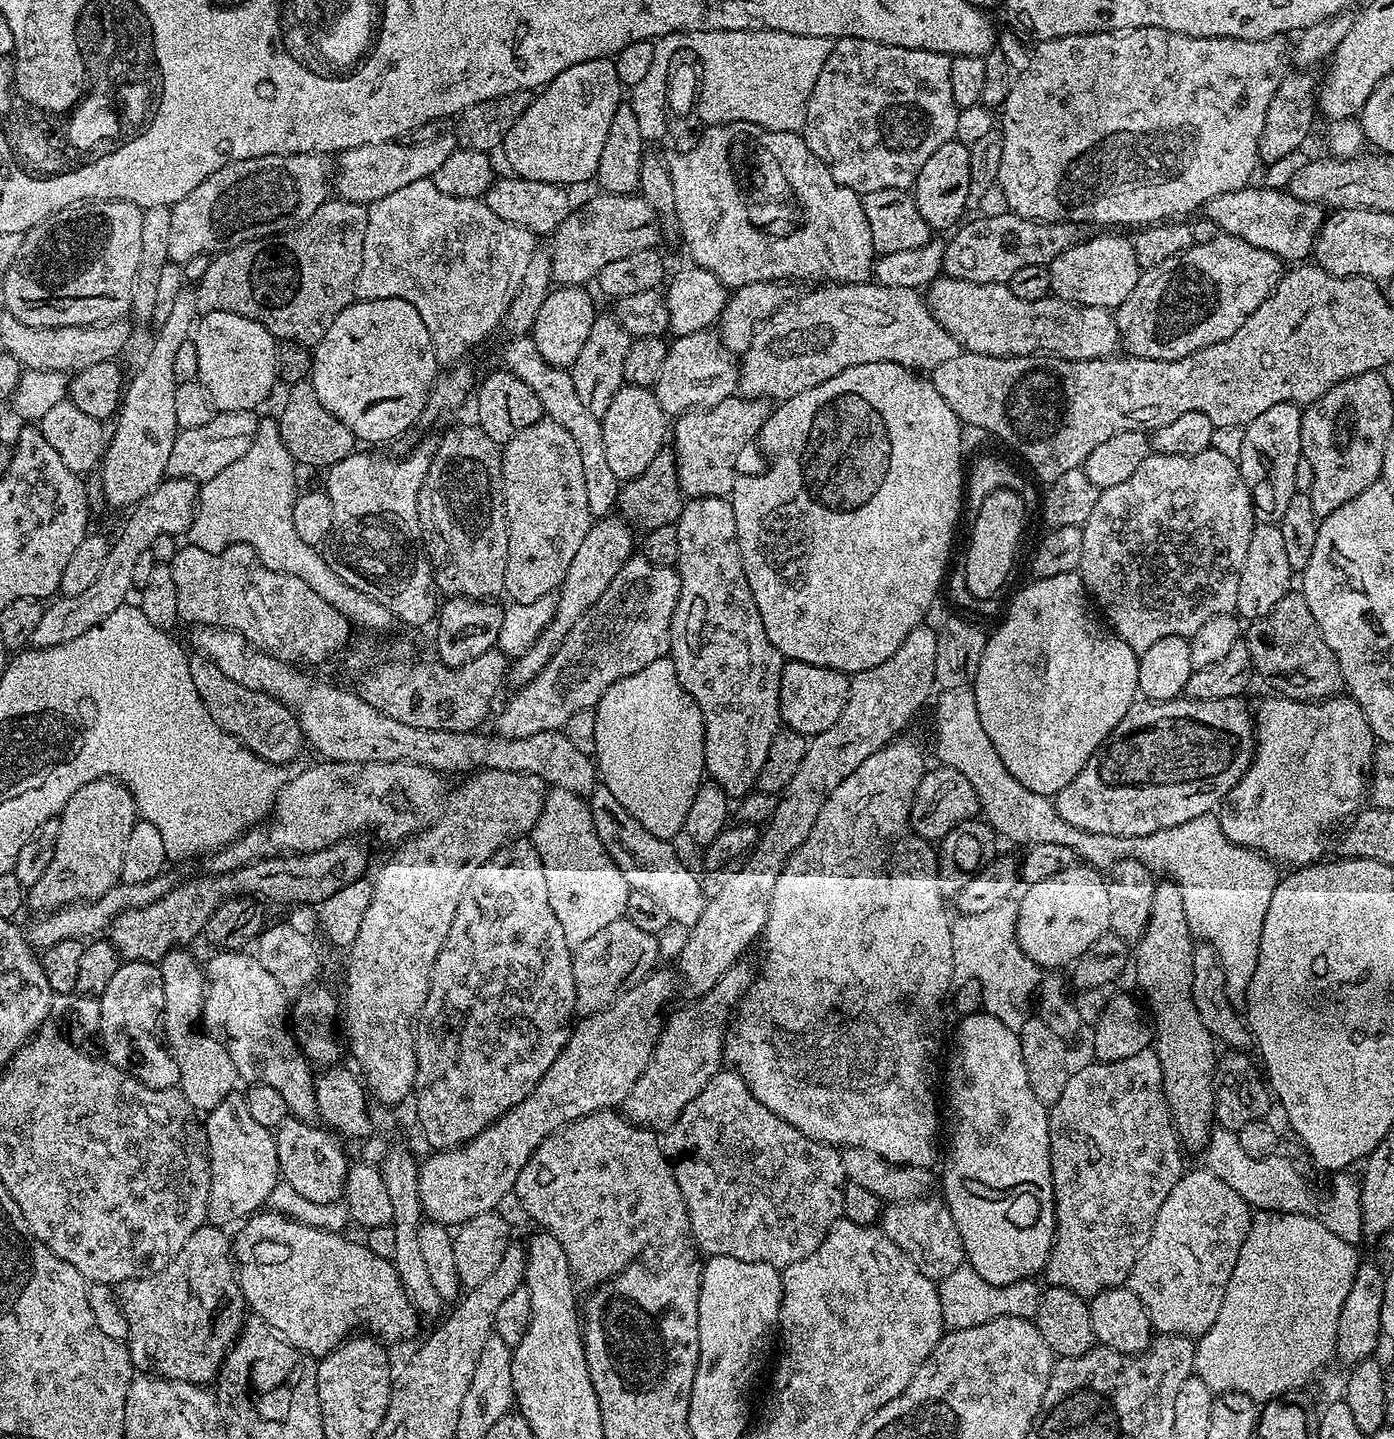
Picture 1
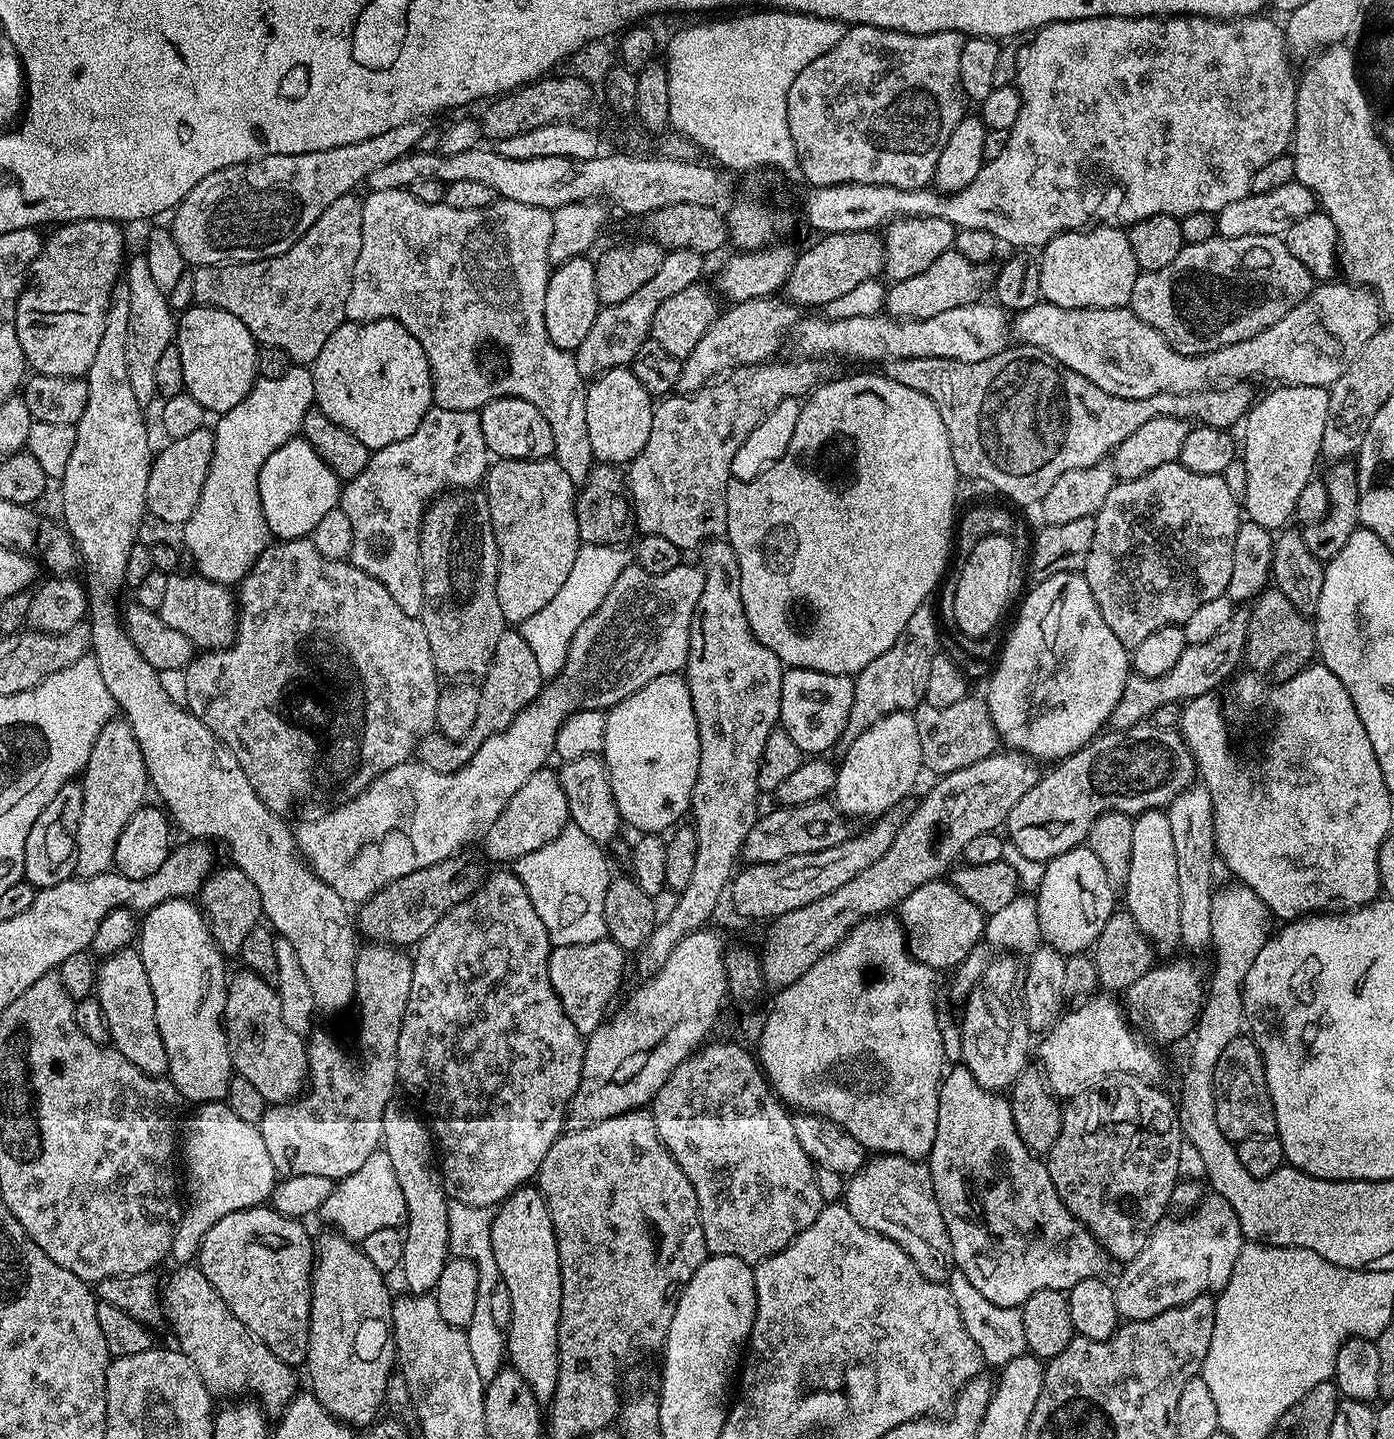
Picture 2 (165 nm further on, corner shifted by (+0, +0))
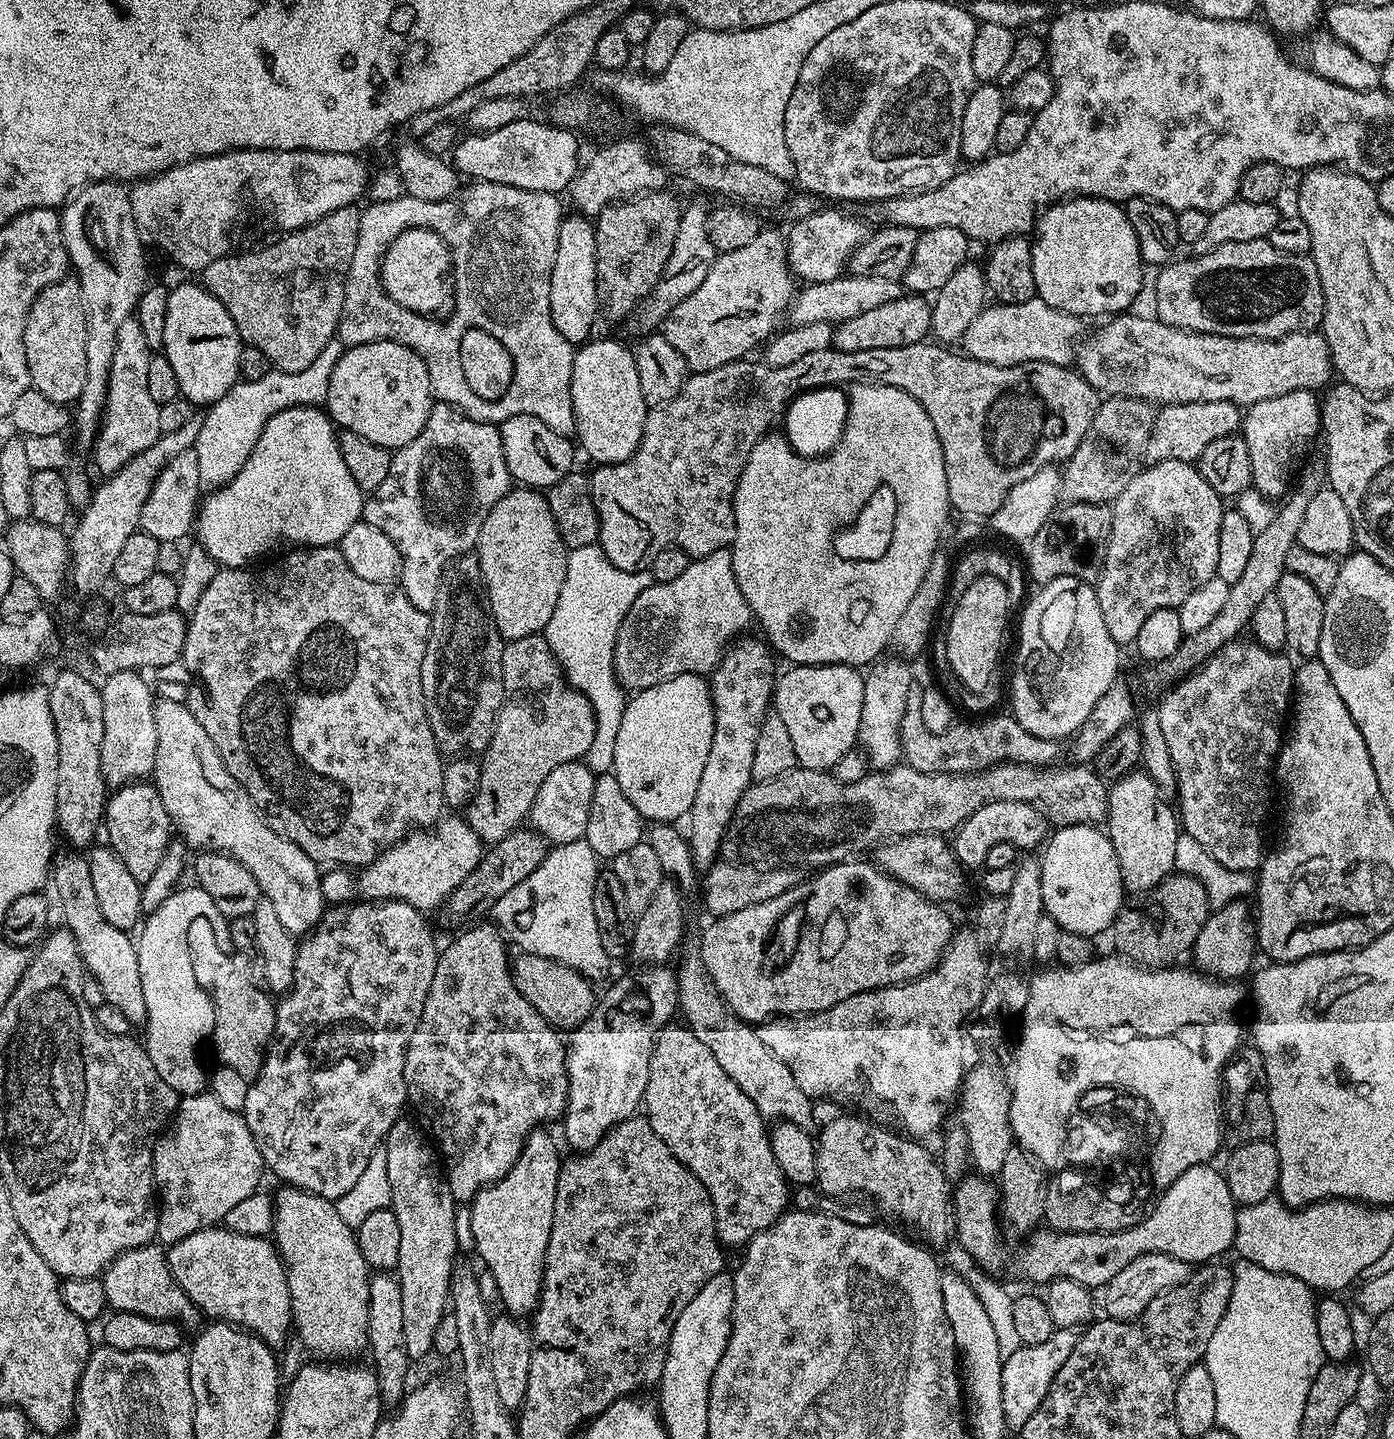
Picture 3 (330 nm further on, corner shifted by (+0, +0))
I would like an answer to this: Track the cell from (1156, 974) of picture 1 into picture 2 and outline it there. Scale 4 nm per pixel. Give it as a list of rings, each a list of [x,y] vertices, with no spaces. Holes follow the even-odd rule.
[[[1164,810],[1141,812],[1132,821],[1134,842],[1130,846],[1130,874],[1122,889],[1122,904],[1134,922],[1146,934],[1157,953],[1172,952],[1181,947],[1180,942],[1180,908],[1182,898],[1178,891],[1178,858],[1174,854],[1174,834],[1170,834],[1168,813]]]

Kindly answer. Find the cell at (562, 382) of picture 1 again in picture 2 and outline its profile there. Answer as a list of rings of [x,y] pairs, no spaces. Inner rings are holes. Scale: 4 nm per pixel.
[[[407,188],[378,190],[377,192],[369,191],[367,195],[363,197],[364,205],[362,206],[362,250],[358,250],[358,262],[354,262],[354,278],[350,286],[350,298],[346,298],[347,319],[357,324],[364,324],[367,320],[396,320],[402,326],[406,326],[406,330],[410,330],[410,334],[414,334],[414,338],[418,338],[419,343],[426,342],[426,346],[430,348],[430,344],[434,344],[434,332],[440,332],[440,324],[436,324],[436,322],[438,322],[438,314],[442,312],[442,308],[454,308],[454,304],[478,304],[478,302],[480,304],[482,302],[490,302],[490,304],[530,304],[530,310],[528,310],[530,312],[530,324],[520,324],[520,332],[528,334],[528,372],[524,372],[524,380],[520,382],[516,378],[516,374],[514,376],[506,376],[508,370],[512,370],[512,362],[510,362],[506,346],[496,338],[490,348],[484,348],[484,350],[474,354],[476,366],[484,374],[492,372],[492,376],[490,376],[492,382],[488,382],[484,386],[484,390],[466,390],[464,394],[462,392],[448,394],[448,392],[440,390],[438,386],[432,386],[433,401],[437,408],[462,410],[463,412],[476,412],[487,406],[489,400],[497,400],[500,396],[512,396],[513,394],[518,394],[518,398],[522,398],[526,402],[534,402],[534,406],[538,406],[538,410],[542,410],[542,418],[546,418],[546,422],[550,422],[550,434],[554,434],[554,446],[556,447],[554,459],[560,463],[562,470],[566,470],[566,475],[570,478],[572,484],[577,486],[585,484],[594,467],[594,457],[590,450],[590,433],[586,430],[586,394],[588,393],[586,377],[578,374],[575,355],[562,350],[558,346],[554,346],[550,342],[550,334],[546,334],[546,286],[550,275],[550,263],[547,255],[554,221],[551,211],[538,206],[522,206],[522,202],[501,199],[497,199],[496,203],[478,210],[454,210],[454,206],[446,206],[444,203],[418,202],[418,198],[414,198],[414,194]],[[530,360],[534,360],[534,380],[530,378],[530,372],[532,372],[530,370]]]

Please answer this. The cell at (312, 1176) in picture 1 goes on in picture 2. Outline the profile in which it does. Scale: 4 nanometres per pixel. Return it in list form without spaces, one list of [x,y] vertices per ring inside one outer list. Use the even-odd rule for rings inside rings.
[[[369,943],[361,947],[356,954],[356,995],[354,997],[355,1007],[360,1007],[360,1021],[356,1024],[356,1036],[360,1039],[360,1056],[364,1059],[364,1068],[355,1068],[352,1060],[340,1049],[340,1044],[328,1032],[313,1031],[307,1037],[306,1047],[308,1049],[308,1079],[306,1081],[306,1091],[297,1096],[296,1099],[288,1101],[286,1104],[273,1104],[264,1112],[263,1118],[259,1122],[262,1142],[266,1142],[266,1150],[270,1153],[270,1162],[274,1162],[277,1173],[281,1177],[314,1174],[319,1177],[330,1178],[335,1182],[344,1180],[348,1175],[354,1174],[356,1170],[361,1170],[366,1158],[370,1154],[378,1151],[382,1144],[384,1131],[382,1130],[382,1114],[387,1104],[394,1099],[394,1092],[398,1084],[396,1071],[398,1070],[398,1030],[402,1026],[402,1018],[406,1014],[406,1002],[410,998],[410,978],[412,977],[412,956],[407,951],[401,950],[396,946],[386,944]]]

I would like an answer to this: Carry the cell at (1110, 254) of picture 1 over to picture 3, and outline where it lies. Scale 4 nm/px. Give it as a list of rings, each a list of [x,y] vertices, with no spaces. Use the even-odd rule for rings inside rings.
[[[1074,196],[1065,198],[1050,207],[1045,208],[1040,213],[1035,225],[1032,241],[1032,257],[1034,258],[1034,286],[1038,299],[1046,302],[1050,306],[1054,306],[1058,310],[1068,312],[1072,316],[1087,318],[1087,316],[1104,316],[1100,318],[1108,318],[1113,314],[1124,314],[1129,311],[1128,308],[1136,300],[1136,295],[1140,292],[1140,287],[1144,284],[1145,265],[1140,259],[1140,251],[1138,250],[1138,238],[1134,238],[1134,226],[1130,226],[1128,216],[1124,213],[1123,207],[1119,203],[1111,200],[1099,200],[1093,196]]]

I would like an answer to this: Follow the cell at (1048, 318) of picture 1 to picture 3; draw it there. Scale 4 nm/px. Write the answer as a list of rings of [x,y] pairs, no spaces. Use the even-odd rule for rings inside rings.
[[[1113,315],[1107,322],[1101,323],[1104,325],[1089,340],[1087,337],[1076,350],[1080,375],[1090,387],[1105,397],[1129,396],[1149,401],[1156,406],[1223,400],[1229,400],[1237,406],[1247,406],[1257,404],[1259,400],[1266,398],[1278,398],[1282,394],[1290,394],[1294,390],[1323,389],[1334,376],[1332,355],[1324,333],[1320,330],[1286,334],[1277,340],[1261,340],[1251,336],[1215,336],[1201,332],[1187,332],[1163,324],[1159,318],[1153,318],[1151,315],[1150,317],[1132,315]]]

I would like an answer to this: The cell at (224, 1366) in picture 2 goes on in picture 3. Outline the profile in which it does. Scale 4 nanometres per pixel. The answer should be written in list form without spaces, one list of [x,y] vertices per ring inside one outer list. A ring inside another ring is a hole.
[[[159,1243],[143,1244],[109,1264],[102,1273],[104,1282],[104,1298],[109,1309],[130,1314],[142,1314],[155,1320],[175,1320],[181,1329],[199,1329],[202,1313],[196,1304],[178,1286],[174,1274],[170,1274],[170,1266],[165,1249]]]

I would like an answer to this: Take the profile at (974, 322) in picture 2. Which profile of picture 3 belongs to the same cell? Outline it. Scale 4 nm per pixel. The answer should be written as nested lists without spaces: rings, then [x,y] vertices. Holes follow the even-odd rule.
[[[1038,298],[1025,304],[996,302],[985,306],[974,318],[970,330],[966,330],[964,335],[962,352],[981,364],[993,364],[999,368],[1022,362],[1050,362],[1068,366],[1076,360],[1076,350],[1082,340],[1080,324],[1081,317],[1058,310]]]

